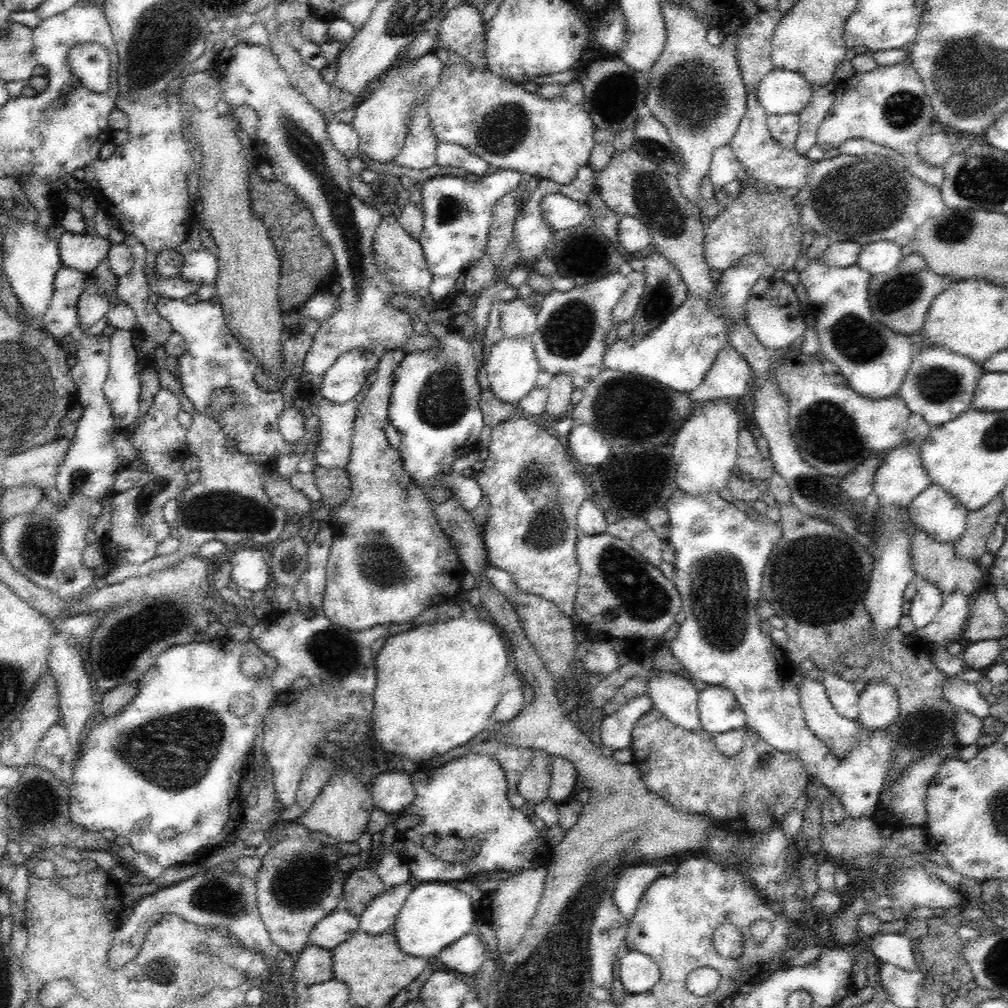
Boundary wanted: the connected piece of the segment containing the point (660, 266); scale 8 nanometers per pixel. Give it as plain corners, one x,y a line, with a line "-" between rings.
658,251
648,255
644,260
645,267
643,273
645,279
643,295
638,303
636,313
634,313
634,317
631,319
633,323
633,336
637,340
638,338
648,336
652,330
660,327
660,324
668,318
669,313
674,312
688,296
687,284
683,281
680,270
678,270
674,263
671,263
670,260
666,259

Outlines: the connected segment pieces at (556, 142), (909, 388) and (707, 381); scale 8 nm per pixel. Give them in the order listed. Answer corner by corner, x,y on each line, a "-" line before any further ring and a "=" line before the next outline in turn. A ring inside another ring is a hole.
467,60
453,65
444,64
440,80
425,100
434,134
440,142
467,148
485,160
490,171
513,170
539,179
550,179
558,185
570,184
576,178
578,168
588,165
590,150
595,142
593,134
596,126
583,103
573,104
563,95
546,99
538,93
526,91
523,85
524,83
504,79
488,68
470,64
=
927,346
911,363
899,394
912,413
922,415
930,425
941,425
972,408
976,386
983,373
978,363
964,356
946,348
=
728,344
690,398
700,402
716,398
734,401
736,396
744,396
752,390
753,378
748,361

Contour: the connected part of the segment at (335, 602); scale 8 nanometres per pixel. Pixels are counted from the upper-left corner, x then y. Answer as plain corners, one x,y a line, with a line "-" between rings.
402,349
384,353
375,368
378,375
356,413
351,454
346,470
350,479
348,498
330,513
333,532
327,560
327,585
323,611
337,625
363,631
376,625
404,624
432,606
448,604
469,584
468,572
461,565
455,544
443,531
424,489
404,470
399,450
391,448
384,427
390,423
389,404
395,371
405,358

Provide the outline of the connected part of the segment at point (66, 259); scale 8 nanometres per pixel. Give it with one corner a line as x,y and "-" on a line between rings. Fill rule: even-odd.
64,232
59,238
61,266
92,273
94,268
107,257
109,237
95,234

